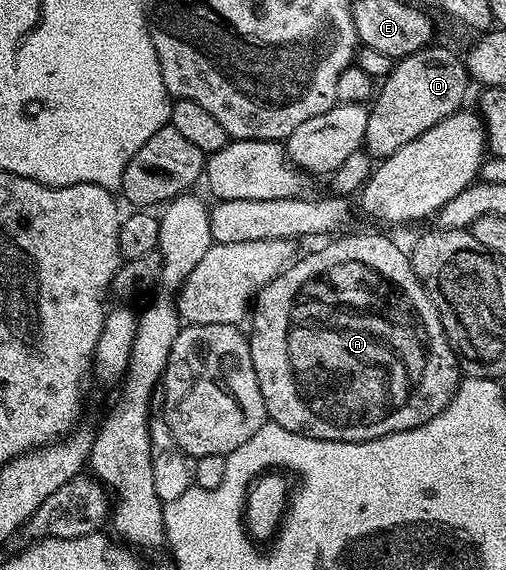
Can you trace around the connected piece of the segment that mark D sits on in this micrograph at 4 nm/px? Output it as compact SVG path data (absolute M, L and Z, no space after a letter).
M432 43L413 55L394 62L391 74L382 78L380 87L369 105L365 139L366 152L372 158L382 159L393 155L405 143L417 139L441 119L460 112L463 96L469 86L467 66L455 53L443 45Z

